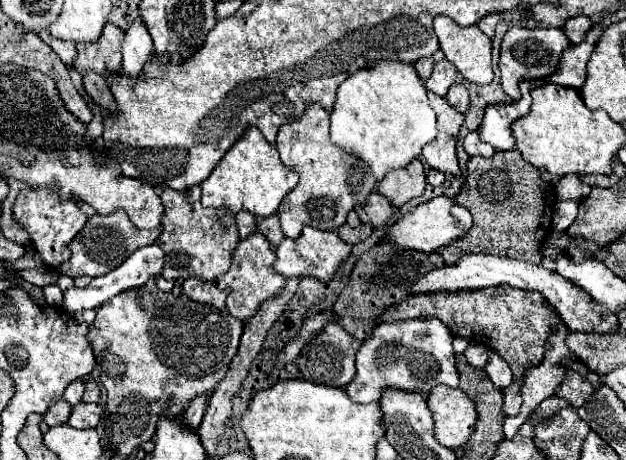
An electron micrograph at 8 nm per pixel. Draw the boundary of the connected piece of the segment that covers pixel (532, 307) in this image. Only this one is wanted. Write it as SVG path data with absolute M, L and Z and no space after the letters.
M508 285L488 287L488 289L474 289L474 291L440 291L440 293L420 293L408 297L408 301L388 309L380 321L406 321L406 319L440 319L454 337L464 337L468 343L484 345L496 351L512 369L514 379L512 385L504 389L504 413L516 415L522 405L522 383L524 373L540 363L546 333L556 327L560 321L554 311L542 307L544 295L538 291L520 291Z

